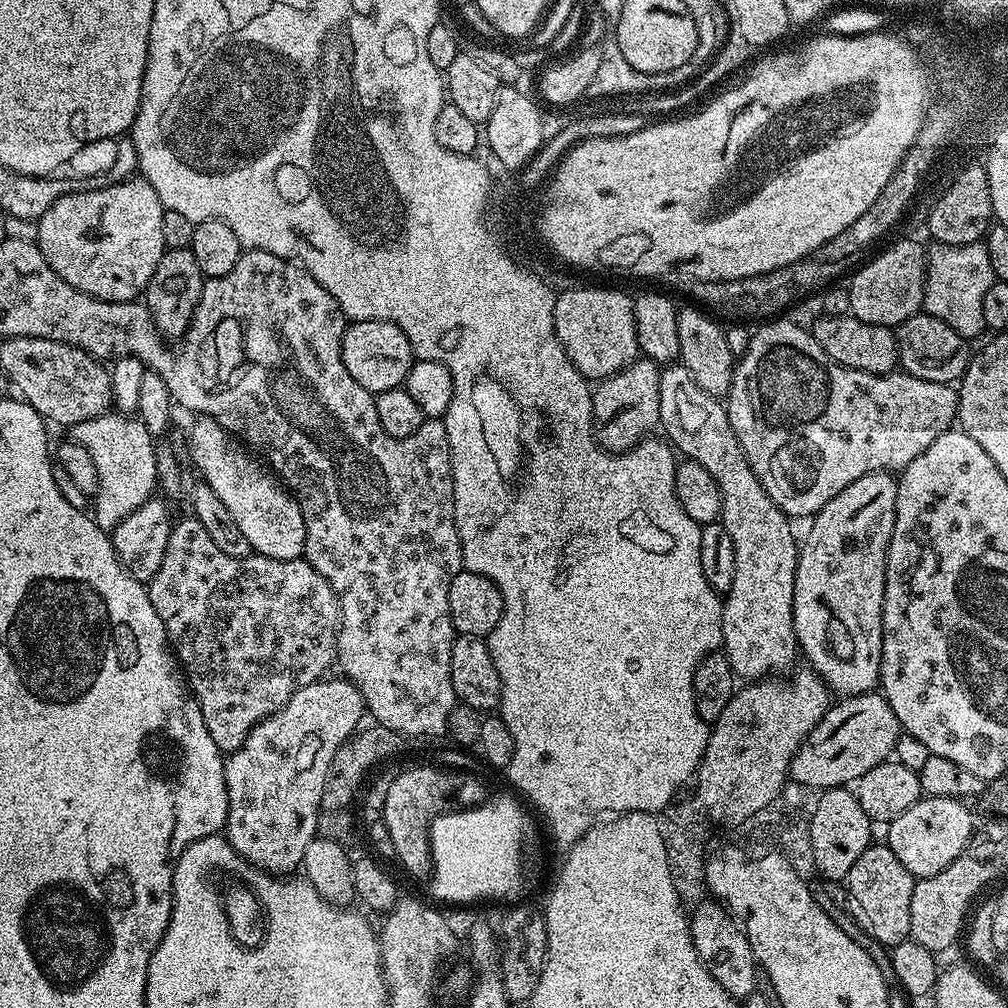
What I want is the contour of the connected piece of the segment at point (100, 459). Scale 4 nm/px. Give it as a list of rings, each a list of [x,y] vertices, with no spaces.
[[[109,410],[98,418],[71,425],[71,439],[77,444],[84,444],[98,466],[98,490],[94,497],[96,525],[105,530],[116,527],[122,518],[126,518],[142,502],[153,499],[157,491],[156,450],[154,438],[138,418]]]

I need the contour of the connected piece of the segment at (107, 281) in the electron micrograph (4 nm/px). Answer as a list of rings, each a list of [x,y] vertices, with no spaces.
[[[143,178],[89,192],[67,192],[38,221],[38,243],[46,262],[79,292],[100,300],[136,300],[166,251],[162,238],[165,211],[154,186]]]

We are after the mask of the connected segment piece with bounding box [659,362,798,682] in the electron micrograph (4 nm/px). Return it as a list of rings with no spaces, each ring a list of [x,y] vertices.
[[[673,362],[667,365],[660,374],[659,427],[662,429],[662,432],[664,428],[665,434],[663,433],[663,435],[667,437],[673,449],[681,457],[698,462],[698,466],[704,467],[710,473],[710,478],[714,478],[714,482],[718,482],[718,490],[722,494],[722,510],[720,511],[719,523],[723,524],[726,534],[730,534],[730,542],[734,542],[734,583],[731,584],[730,590],[723,597],[722,654],[730,662],[732,674],[737,678],[743,678],[745,676],[743,678],[745,681],[755,682],[765,678],[779,677],[793,667],[791,664],[795,662],[796,656],[798,660],[798,645],[796,642],[796,631],[794,630],[794,574],[796,573],[796,558],[798,555],[798,536],[796,540],[795,534],[792,533],[793,521],[772,501],[770,494],[766,494],[766,490],[762,490],[762,482],[758,482],[754,470],[750,470],[750,462],[746,462],[746,458],[742,454],[742,446],[730,426],[727,407],[717,397],[706,394],[706,390],[702,390],[702,386],[698,386],[694,382],[694,374],[690,374],[690,370],[686,370],[683,364],[679,362]]]

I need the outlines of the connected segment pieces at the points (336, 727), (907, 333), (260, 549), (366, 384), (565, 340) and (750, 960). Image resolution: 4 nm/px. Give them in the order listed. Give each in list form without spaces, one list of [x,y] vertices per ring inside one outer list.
[[[347,678],[332,679],[318,680],[295,692],[282,710],[254,725],[246,742],[224,761],[228,821],[223,831],[237,856],[247,863],[249,860],[253,869],[269,874],[295,873],[292,871],[303,865],[306,846],[317,839],[316,819],[327,770],[335,752],[361,727],[360,719],[366,716],[364,699],[355,684]]]
[[[921,310],[915,316],[906,318],[906,322],[895,325],[896,359],[899,367],[914,378],[922,378],[922,382],[938,382],[952,384],[959,381],[968,368],[970,351],[969,341],[936,317],[929,316]]]
[[[200,416],[196,418],[192,429],[188,432],[188,452],[192,455],[197,470],[200,471],[199,479],[208,484],[210,490],[218,494],[218,498],[222,498],[222,506],[230,510],[234,522],[238,522],[238,530],[246,534],[246,542],[250,542],[253,553],[279,560],[299,560],[303,557],[306,526],[300,504],[287,487],[237,437],[227,432],[211,416]]]
[[[357,320],[349,323],[340,340],[340,357],[350,370],[350,378],[373,394],[403,385],[412,369],[412,343],[400,327],[390,320]]]
[[[573,286],[563,289],[557,295],[554,306],[554,330],[558,334],[558,342],[566,350],[570,362],[574,362],[576,369],[589,381],[599,382],[605,376],[613,376],[627,368],[633,360],[637,359],[640,347],[636,323],[632,313],[633,297],[624,292],[615,292],[612,288],[580,288]]]
[[[708,898],[692,913],[690,934],[694,942],[694,950],[698,950],[698,958],[714,974],[718,986],[726,990],[731,996],[747,998],[757,991],[756,972],[758,965],[748,936],[740,927],[739,920],[715,899]]]

